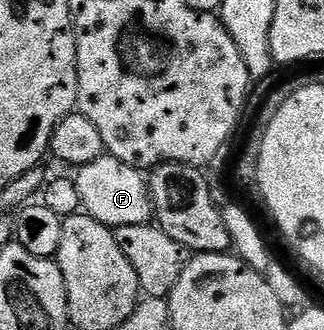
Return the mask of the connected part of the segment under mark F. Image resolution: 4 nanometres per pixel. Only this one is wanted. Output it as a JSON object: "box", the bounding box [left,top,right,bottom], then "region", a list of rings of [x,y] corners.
{"box":[74,154,153,230],"region":[[[105,154],[94,162],[79,165],[77,172],[80,173],[75,173],[74,179],[81,209],[107,228],[115,230],[122,226],[146,224],[153,219],[152,195],[141,169],[121,164],[118,158]]]}

